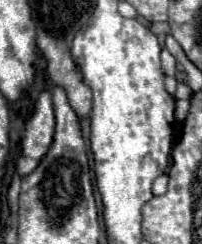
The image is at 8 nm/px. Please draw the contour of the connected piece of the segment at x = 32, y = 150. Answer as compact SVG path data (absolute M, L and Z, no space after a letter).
M41 91L21 137L21 157L17 159L17 173L21 177L29 175L39 165L39 161L51 147L53 133L55 133L55 117L51 93Z

